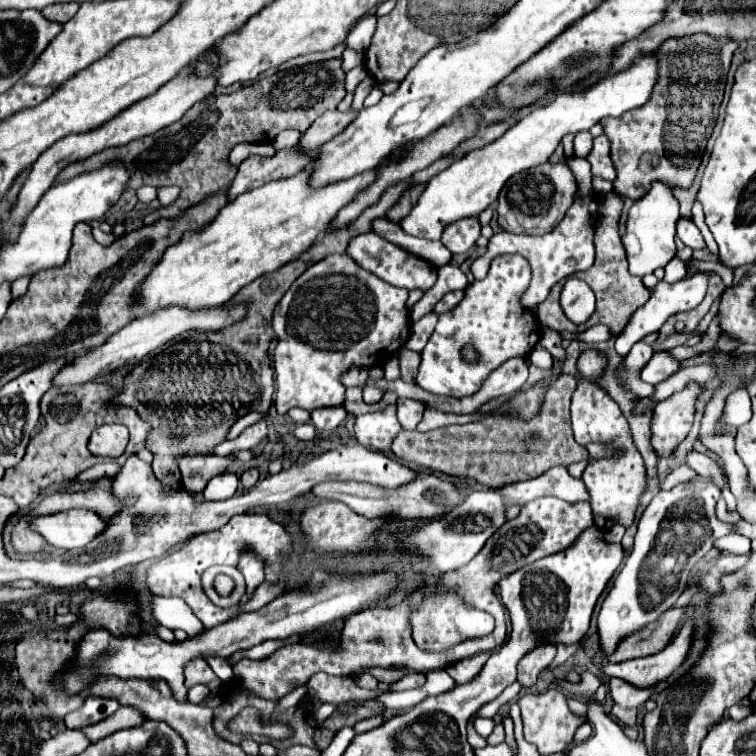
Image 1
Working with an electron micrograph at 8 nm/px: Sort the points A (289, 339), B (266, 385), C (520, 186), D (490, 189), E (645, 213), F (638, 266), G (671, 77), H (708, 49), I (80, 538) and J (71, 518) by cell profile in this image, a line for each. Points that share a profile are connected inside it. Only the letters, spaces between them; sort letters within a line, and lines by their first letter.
A
B
C
D
E F
G H
I J

